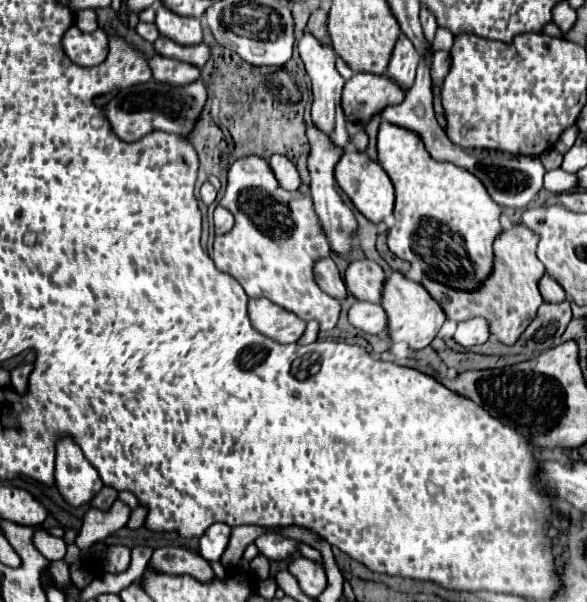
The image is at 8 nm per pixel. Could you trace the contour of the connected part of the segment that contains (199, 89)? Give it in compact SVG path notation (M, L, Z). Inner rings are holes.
M148 80L146 84L136 84L132 88L120 90L114 100L102 106L106 120L112 126L112 132L126 142L140 140L144 134L152 130L164 130L164 132L174 132L180 136L188 136L192 130L194 122L198 120L198 114L202 112L202 106L206 102L206 88L200 80L174 88L166 84L158 84L154 80Z

